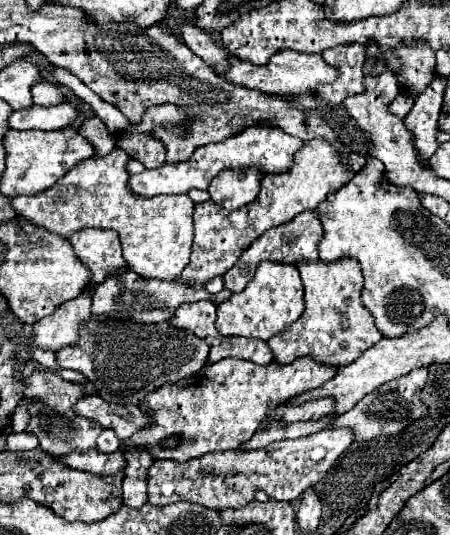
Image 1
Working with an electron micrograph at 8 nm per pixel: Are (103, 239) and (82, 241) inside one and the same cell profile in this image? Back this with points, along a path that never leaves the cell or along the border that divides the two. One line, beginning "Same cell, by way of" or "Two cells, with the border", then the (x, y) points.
Same cell, by way of (92, 237)

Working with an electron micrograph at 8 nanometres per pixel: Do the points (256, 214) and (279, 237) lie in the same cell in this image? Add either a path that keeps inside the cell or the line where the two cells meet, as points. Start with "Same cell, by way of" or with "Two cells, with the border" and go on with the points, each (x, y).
Two cells, with the border (241, 255), (243, 250), (253, 243), (253, 240), (259, 239), (267, 230), (286, 224), (289, 220), (294, 219), (296, 215), (308, 210)

